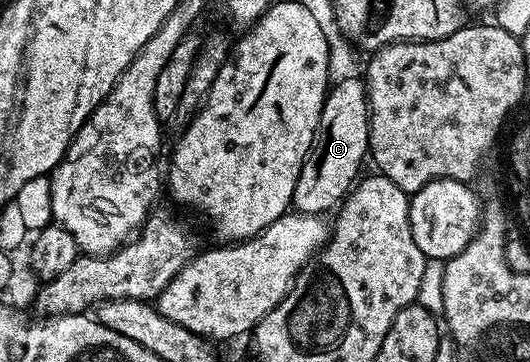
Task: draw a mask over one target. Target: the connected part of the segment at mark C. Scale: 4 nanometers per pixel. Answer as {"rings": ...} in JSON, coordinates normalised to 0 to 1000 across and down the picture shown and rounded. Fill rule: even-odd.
{"rings":[[[658,215],[615,257],[592,401],[577,428],[566,492],[558,492],[553,583],[574,597],[608,597],[621,575],[636,577],[677,494],[675,472],[689,442],[692,450],[696,414],[698,285],[691,276],[691,235],[677,215]]]}

